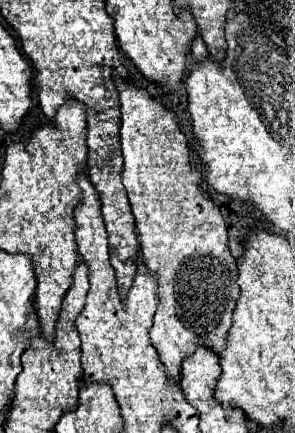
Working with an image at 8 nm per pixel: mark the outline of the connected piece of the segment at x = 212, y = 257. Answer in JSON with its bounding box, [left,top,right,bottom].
[116,78,238,382]

